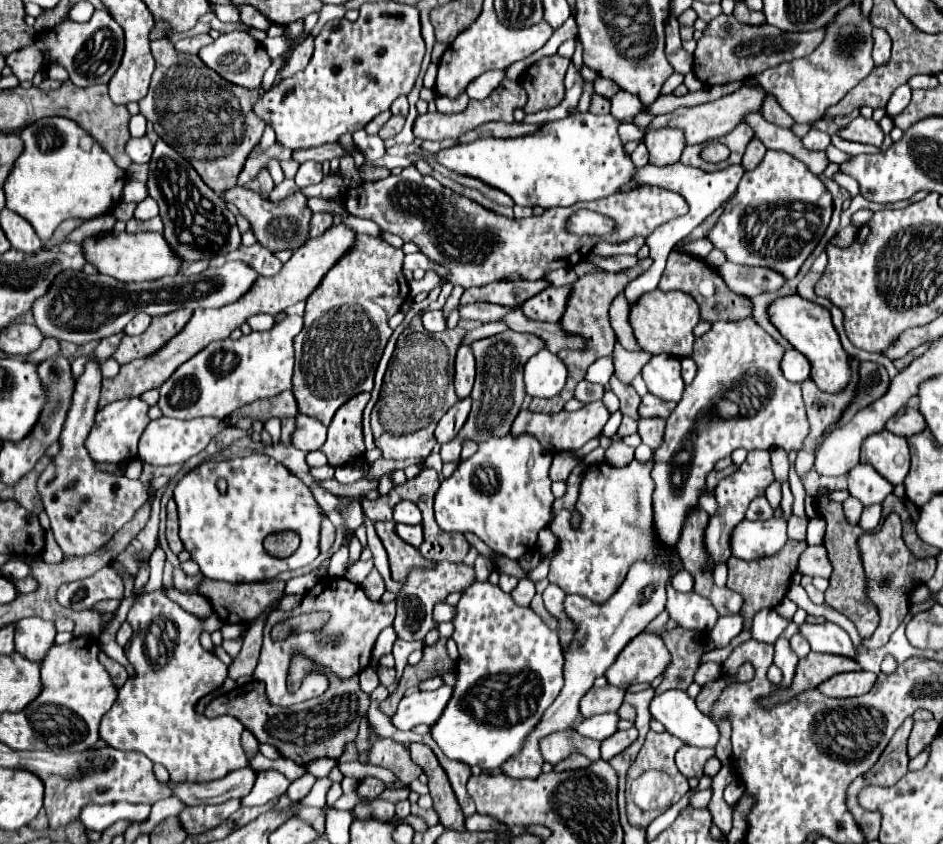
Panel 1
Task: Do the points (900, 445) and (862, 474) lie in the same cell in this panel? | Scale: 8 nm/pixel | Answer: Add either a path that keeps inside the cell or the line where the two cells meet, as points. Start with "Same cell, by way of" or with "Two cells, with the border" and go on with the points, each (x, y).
Two cells, with the border (860, 462), (862, 464), (869, 464), (879, 475), (882, 475), (894, 486)

